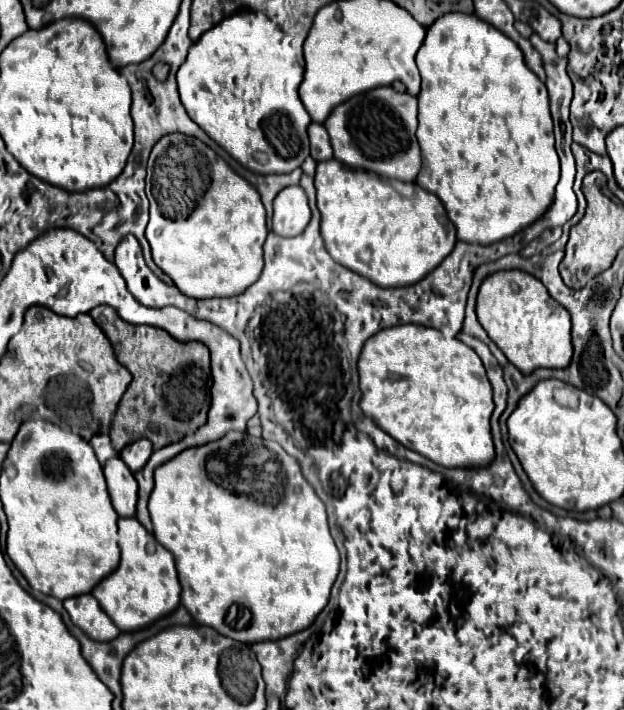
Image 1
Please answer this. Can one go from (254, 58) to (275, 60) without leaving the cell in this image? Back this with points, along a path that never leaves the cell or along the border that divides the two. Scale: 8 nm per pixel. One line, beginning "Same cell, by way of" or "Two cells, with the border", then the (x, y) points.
Same cell, by way of (265, 61)

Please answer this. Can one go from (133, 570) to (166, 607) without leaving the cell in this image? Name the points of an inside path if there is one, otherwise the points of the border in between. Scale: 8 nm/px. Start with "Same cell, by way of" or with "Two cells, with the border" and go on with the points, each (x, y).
Same cell, by way of (158, 598), (165, 607)

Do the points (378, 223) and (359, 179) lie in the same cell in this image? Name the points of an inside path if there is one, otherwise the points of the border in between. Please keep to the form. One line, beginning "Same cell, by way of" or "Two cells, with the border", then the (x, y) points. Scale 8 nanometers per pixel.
Same cell, by way of (360, 201)

